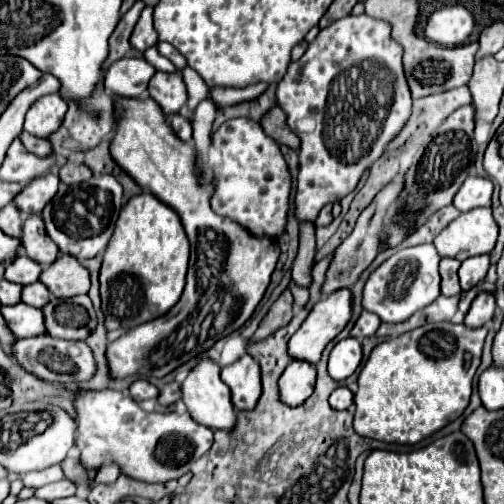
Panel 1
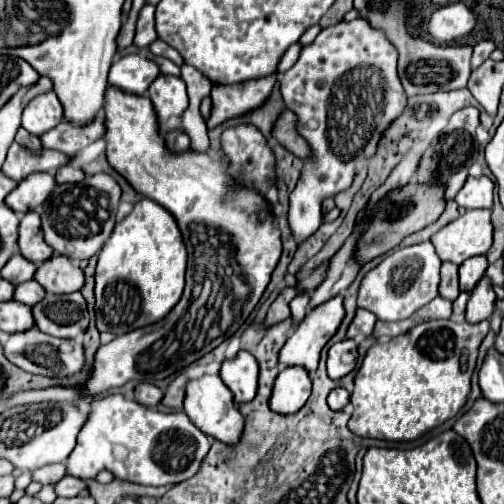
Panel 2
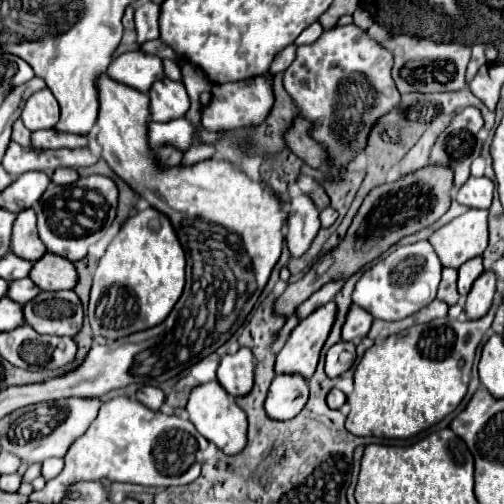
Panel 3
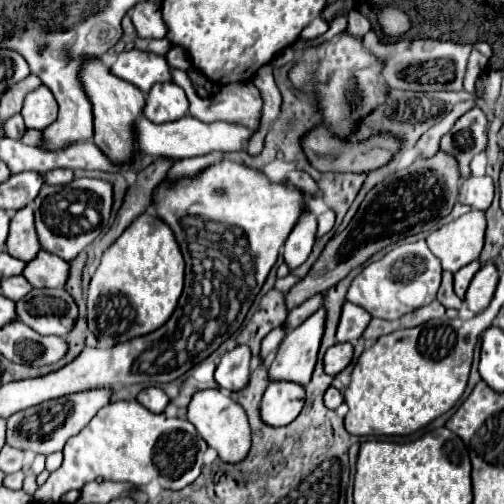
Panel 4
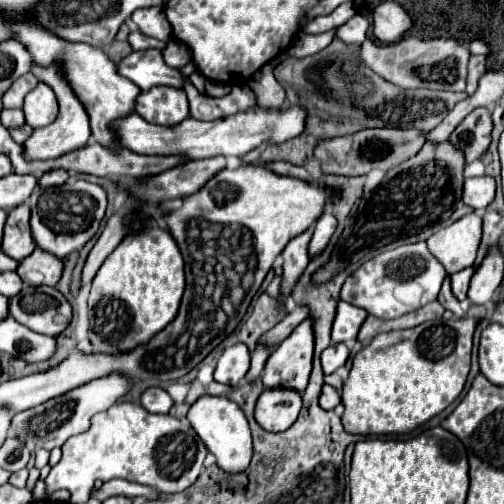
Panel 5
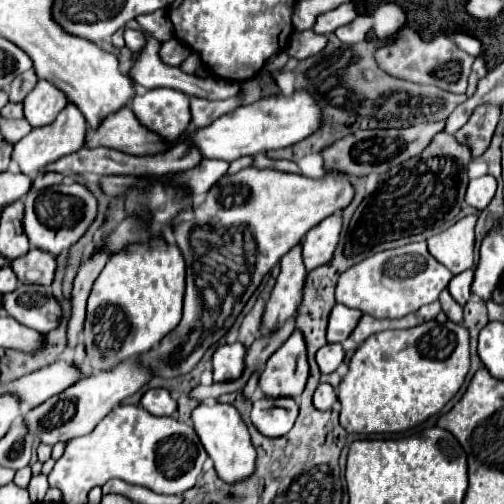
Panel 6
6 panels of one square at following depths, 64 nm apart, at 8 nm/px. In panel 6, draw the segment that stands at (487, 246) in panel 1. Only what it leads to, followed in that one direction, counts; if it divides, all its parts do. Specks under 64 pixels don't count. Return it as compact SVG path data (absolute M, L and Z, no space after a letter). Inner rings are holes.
M466 216L448 230L428 238L428 252L452 274L474 266L474 226L478 216Z

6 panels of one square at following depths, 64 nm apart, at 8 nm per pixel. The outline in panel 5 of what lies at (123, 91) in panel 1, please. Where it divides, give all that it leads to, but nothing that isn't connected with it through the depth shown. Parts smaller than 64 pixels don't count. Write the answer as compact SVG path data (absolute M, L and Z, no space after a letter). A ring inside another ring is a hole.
M158 48L132 52L130 56L126 56L122 60L118 70L122 76L132 80L142 92L146 92L154 86L184 88L184 80L186 80L186 76L180 70L170 68L164 62L162 52Z

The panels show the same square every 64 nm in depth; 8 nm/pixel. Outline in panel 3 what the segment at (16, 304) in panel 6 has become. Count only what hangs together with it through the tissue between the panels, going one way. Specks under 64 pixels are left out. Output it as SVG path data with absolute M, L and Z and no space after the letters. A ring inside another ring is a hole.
M74 290L40 292L22 306L22 314L38 334L74 336L82 328L82 302Z

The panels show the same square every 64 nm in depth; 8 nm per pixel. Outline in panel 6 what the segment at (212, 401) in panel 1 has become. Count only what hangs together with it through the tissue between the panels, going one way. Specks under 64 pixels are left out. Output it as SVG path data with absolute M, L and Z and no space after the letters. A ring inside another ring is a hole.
M200 404L192 412L192 422L194 422L196 434L200 436L200 442L206 450L206 454L214 462L214 470L220 476L220 480L224 480L226 484L236 484L236 482L248 480L254 474L256 450L250 442L246 424L242 422L242 418L234 406L230 406L230 404L214 404L214 406Z

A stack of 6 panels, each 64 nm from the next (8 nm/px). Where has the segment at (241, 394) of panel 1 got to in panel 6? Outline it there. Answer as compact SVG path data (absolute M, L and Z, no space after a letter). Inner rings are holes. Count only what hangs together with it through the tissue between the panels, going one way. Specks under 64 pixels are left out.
M240 342L218 346L212 354L214 382L236 380L244 370L244 356L246 356L246 348Z

